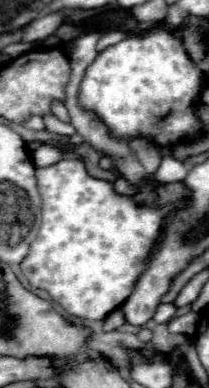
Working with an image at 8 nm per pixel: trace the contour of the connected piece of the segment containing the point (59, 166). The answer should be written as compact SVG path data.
M63 159L51 167L37 169L37 181L43 197L43 221L29 255L21 263L21 271L33 287L45 289L69 315L89 321L105 319L133 293L137 277L141 277L145 265L149 265L149 253L161 235L165 213L169 213L177 201L185 201L189 189L185 189L183 181L163 183L161 189L157 189L157 201L137 205L133 197L119 195L111 181L91 177L81 159Z

